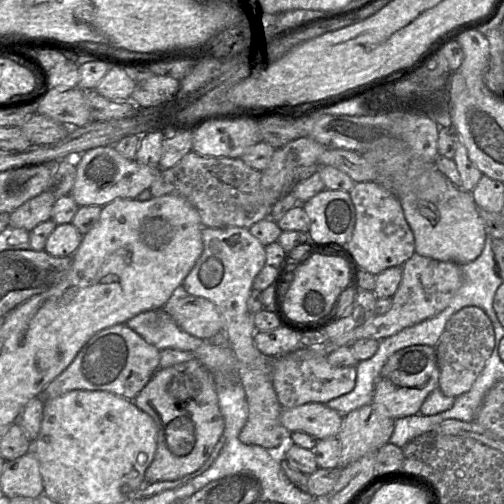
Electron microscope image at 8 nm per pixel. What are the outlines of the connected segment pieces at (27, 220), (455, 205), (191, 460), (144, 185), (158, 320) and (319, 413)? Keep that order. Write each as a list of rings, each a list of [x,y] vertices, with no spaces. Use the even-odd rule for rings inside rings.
[[[48,190],[26,201],[10,213],[9,225],[31,231],[38,224],[51,219],[57,198]]]
[[[442,172],[423,175],[417,181],[401,181],[397,194],[415,239],[415,252],[435,260],[468,264],[482,253],[487,227],[479,216],[471,192],[456,187]]]
[[[197,359],[158,368],[133,401],[153,418],[157,427],[157,449],[146,470],[145,484],[177,480],[197,471],[224,434],[225,422],[218,402],[217,379]]]
[[[111,145],[89,149],[76,157],[75,161],[77,173],[70,195],[79,206],[103,207],[116,198],[136,199],[142,191],[150,188],[158,175],[158,167],[129,160]]]
[[[165,309],[142,312],[127,324],[160,351],[171,348],[194,352],[204,343],[180,328]]]
[[[306,403],[294,408],[283,408],[280,421],[288,434],[305,432],[322,440],[337,437],[343,418],[326,404]]]

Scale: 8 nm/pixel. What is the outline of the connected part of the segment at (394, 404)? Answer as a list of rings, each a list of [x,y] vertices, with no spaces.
[[[413,345],[389,357],[375,386],[372,404],[377,410],[394,420],[415,415],[428,395],[439,387],[439,368],[436,349],[427,345]]]

